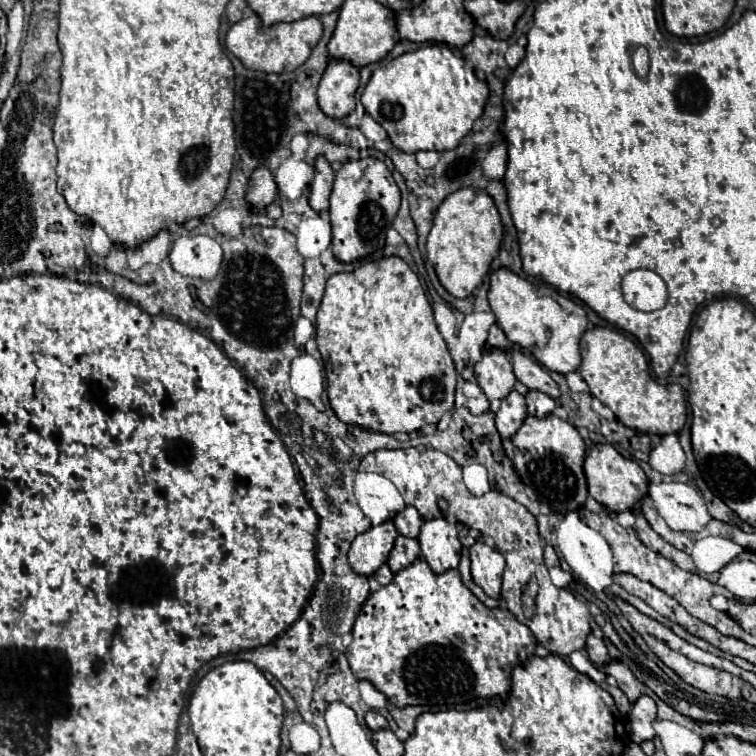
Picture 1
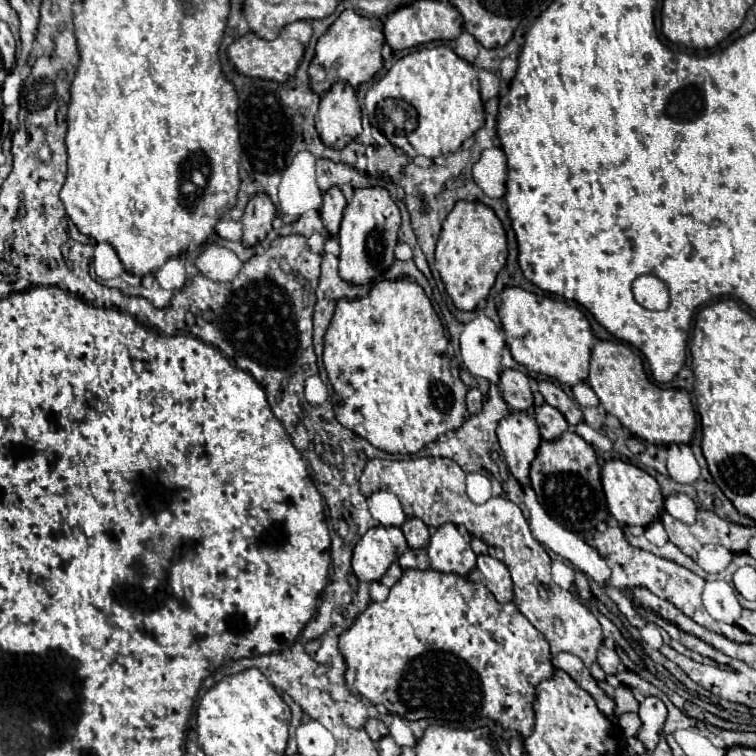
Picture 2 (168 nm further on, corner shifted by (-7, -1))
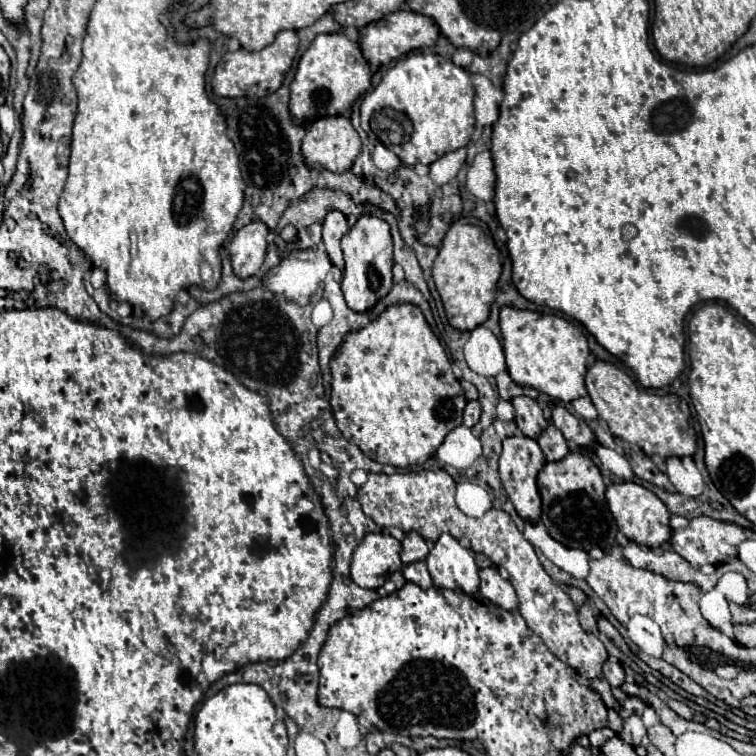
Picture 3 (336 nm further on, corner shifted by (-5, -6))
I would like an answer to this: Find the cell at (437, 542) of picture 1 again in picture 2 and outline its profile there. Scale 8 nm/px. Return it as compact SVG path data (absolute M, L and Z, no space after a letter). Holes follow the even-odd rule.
M443 524L429 538L427 546L431 568L437 572L453 572L459 576L467 576L467 572L475 566L475 552L459 534L455 524Z

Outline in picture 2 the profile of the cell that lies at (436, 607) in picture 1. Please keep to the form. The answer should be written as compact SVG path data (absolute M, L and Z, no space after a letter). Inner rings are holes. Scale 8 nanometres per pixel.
M405 570L403 576L395 582L395 586L389 592L389 598L385 602L371 602L361 614L359 618L355 618L353 626L341 634L339 638L339 648L341 654L345 658L345 662L355 668L355 690L357 694L361 694L363 698L367 698L371 704L383 706L389 712L395 712L397 716L405 718L405 720L419 720L419 718L435 718L435 720L443 720L443 722L463 722L467 718L477 718L477 716L487 716L493 718L495 722L499 722L505 730L519 730L521 738L529 736L533 730L533 700L535 700L535 686L545 680L551 678L555 668L551 664L551 652L549 652L549 644L545 640L545 636L517 610L517 606L513 602L507 604L499 604L495 600L495 596L481 584L481 582L469 582L463 576L455 576L455 574L441 574L437 570Z

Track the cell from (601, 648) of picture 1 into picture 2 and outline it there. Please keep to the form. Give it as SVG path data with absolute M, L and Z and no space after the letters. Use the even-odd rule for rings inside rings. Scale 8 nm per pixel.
M605 644L599 648L599 654L597 654L597 662L601 664L603 672L605 674L617 674L617 666L619 666L619 656L615 650L607 648Z

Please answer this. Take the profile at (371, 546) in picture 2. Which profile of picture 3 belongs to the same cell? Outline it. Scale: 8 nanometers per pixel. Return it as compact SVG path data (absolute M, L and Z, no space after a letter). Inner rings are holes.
M369 533L361 543L359 547L355 549L353 553L353 561L351 561L351 579L363 587L363 589L379 589L389 577L391 573L399 571L401 569L401 543L391 537L391 535L385 535L385 533Z

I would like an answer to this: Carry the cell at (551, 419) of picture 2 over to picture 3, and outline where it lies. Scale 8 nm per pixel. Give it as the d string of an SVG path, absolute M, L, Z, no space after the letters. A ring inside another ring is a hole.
M549 423L549 427L541 433L537 443L539 443L541 451L545 453L547 461L561 461L569 453L569 445L567 445L565 437L553 423Z

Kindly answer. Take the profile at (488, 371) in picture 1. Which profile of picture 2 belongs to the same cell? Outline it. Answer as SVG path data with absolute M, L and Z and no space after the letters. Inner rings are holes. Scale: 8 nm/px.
M515 368L503 370L499 378L499 388L501 388L503 400L513 410L531 410L529 414L533 414L533 394L531 394L529 378L523 372Z

